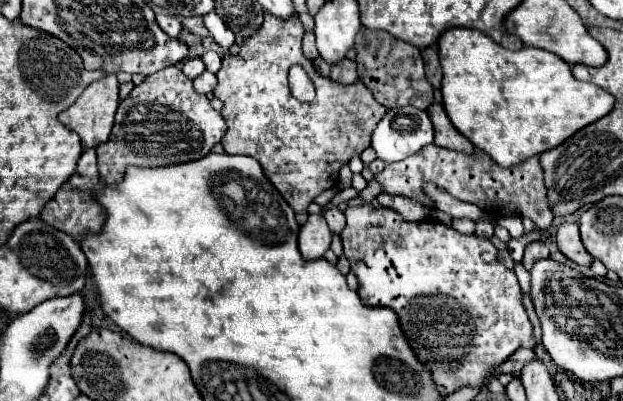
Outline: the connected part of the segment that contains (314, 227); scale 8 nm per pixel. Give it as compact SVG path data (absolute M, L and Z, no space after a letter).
M311 214L309 220L301 226L299 232L299 252L305 260L315 260L315 258L323 258L323 254L329 250L331 246L331 230L325 222L323 216L319 214Z

